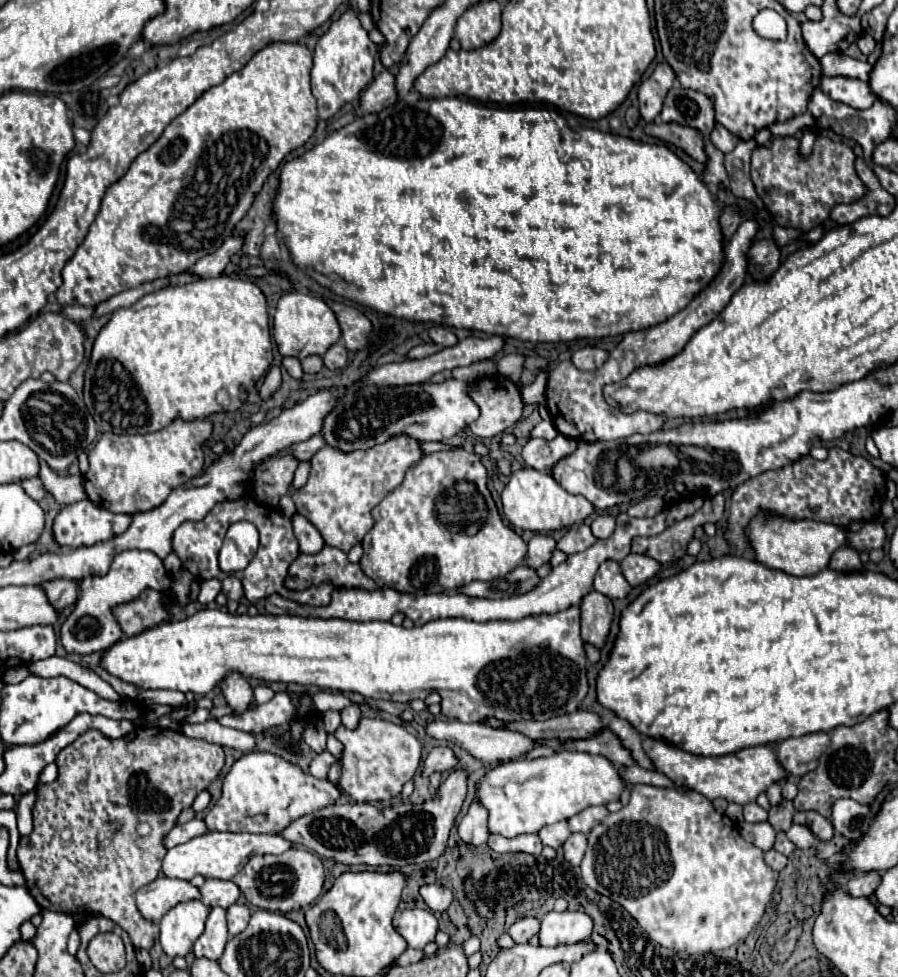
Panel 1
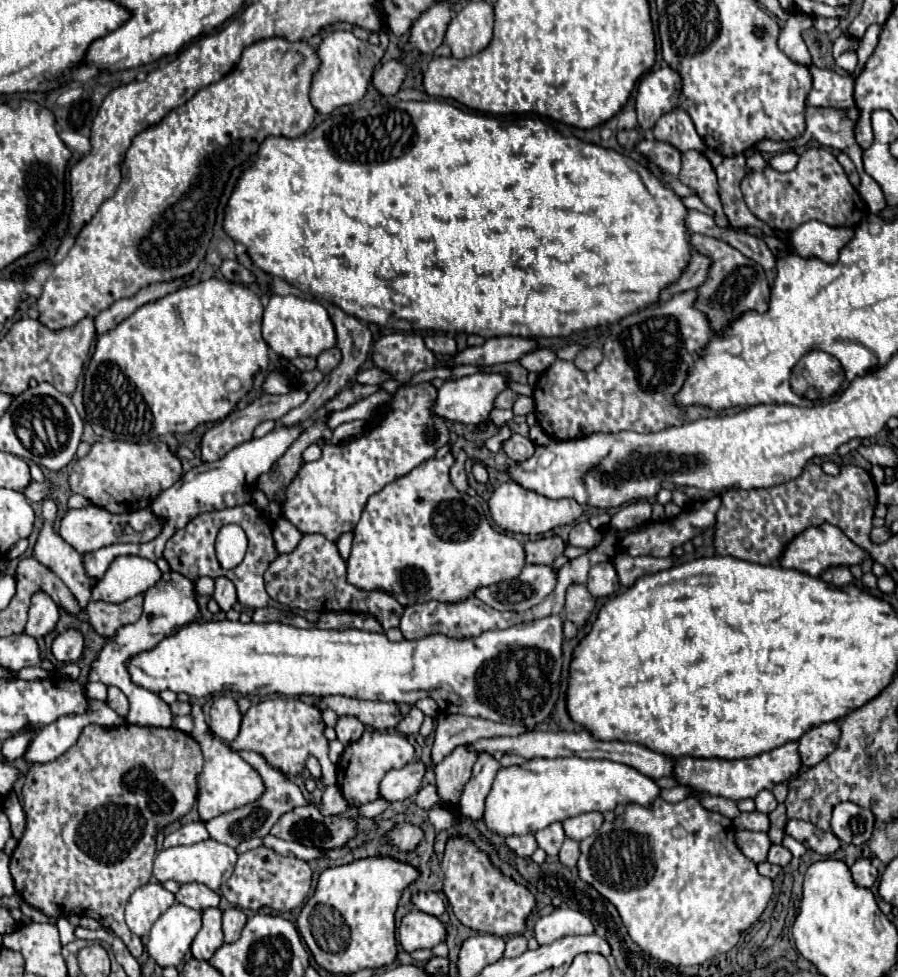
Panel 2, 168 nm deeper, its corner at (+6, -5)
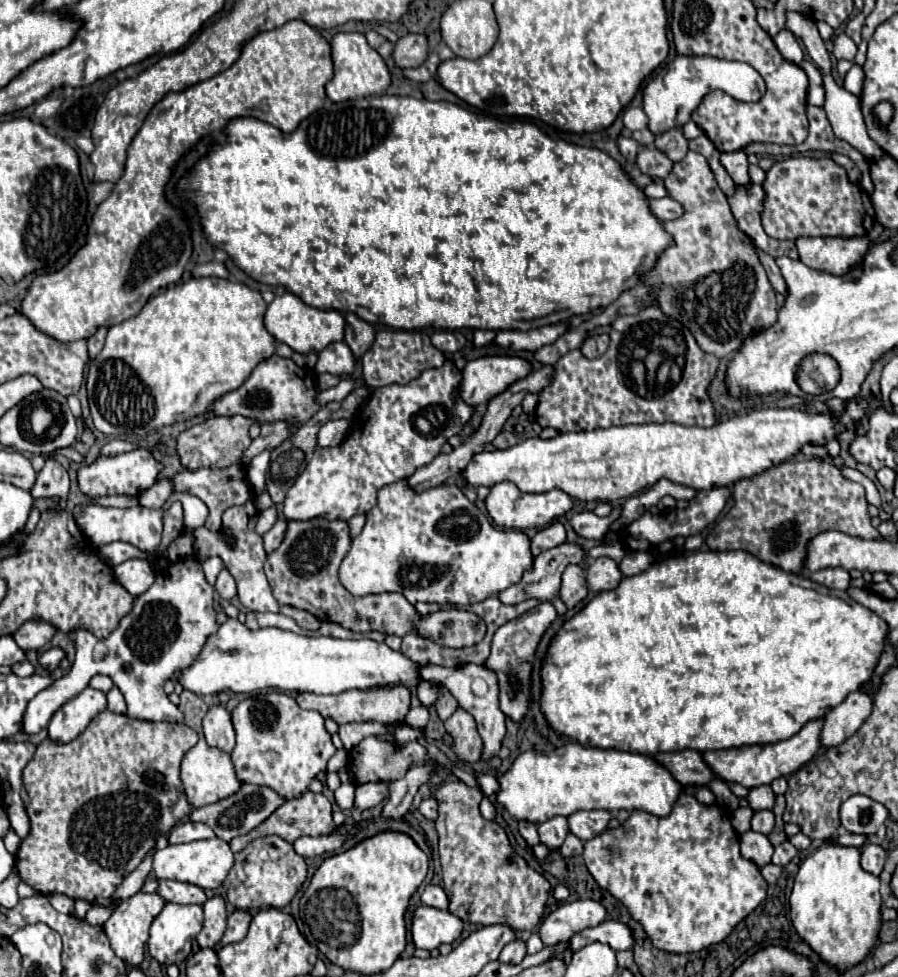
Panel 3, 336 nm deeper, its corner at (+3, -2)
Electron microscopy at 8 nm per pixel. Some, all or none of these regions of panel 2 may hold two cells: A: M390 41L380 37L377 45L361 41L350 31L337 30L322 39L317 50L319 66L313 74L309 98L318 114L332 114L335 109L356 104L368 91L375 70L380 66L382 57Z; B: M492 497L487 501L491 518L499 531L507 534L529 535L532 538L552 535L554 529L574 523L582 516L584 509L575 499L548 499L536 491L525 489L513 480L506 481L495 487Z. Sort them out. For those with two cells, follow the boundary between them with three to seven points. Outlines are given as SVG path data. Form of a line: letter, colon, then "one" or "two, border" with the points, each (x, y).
A: one
B: one

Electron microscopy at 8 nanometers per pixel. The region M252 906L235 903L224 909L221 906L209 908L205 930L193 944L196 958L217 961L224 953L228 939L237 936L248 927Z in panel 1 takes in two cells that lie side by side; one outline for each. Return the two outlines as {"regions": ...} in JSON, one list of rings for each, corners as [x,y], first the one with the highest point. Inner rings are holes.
{"regions":[[[[242,903],[232,904],[226,909],[227,929],[230,938],[242,933],[248,927],[252,910],[252,906],[242,905]]],[[[221,906],[209,908],[205,930],[193,944],[196,958],[208,958],[217,961],[224,953],[229,933],[227,929],[226,909]]]]}

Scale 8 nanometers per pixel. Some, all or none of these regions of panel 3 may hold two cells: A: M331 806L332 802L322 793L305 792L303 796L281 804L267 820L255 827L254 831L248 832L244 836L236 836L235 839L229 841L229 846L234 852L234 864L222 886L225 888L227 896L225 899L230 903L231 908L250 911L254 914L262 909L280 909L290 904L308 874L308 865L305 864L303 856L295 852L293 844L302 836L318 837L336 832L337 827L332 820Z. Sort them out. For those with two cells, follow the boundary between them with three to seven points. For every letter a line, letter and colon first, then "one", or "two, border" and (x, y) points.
A: two, border (292, 845), (279, 835), (270, 834), (252, 839), (234, 853)

